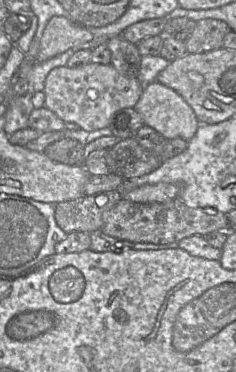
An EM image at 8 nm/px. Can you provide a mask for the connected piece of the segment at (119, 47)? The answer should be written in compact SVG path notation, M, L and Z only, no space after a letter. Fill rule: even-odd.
M121 35L108 39L105 44L111 51L111 64L118 72L137 78L142 57L137 44L127 41Z

